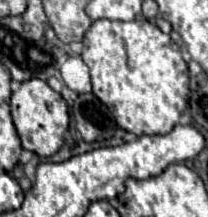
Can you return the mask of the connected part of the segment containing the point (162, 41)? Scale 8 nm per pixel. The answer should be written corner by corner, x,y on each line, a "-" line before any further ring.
91,19
91,27
83,37
83,61
91,71
93,93
113,111
115,123
131,131
135,135
165,135
177,123
187,105
189,95
189,69
181,57
179,45
165,33
157,29
157,25
147,19
135,21
115,21
115,19

